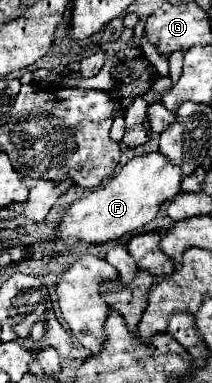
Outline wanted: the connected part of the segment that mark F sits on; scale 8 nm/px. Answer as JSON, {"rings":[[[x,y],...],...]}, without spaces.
{"rings":[[[144,153],[140,157],[134,157],[122,167],[118,175],[110,177],[106,185],[92,189],[86,197],[70,205],[62,217],[58,235],[66,243],[106,243],[126,233],[136,233],[156,217],[164,201],[170,201],[180,193],[180,181],[182,171],[178,171],[178,167],[172,167],[162,153]]]}

